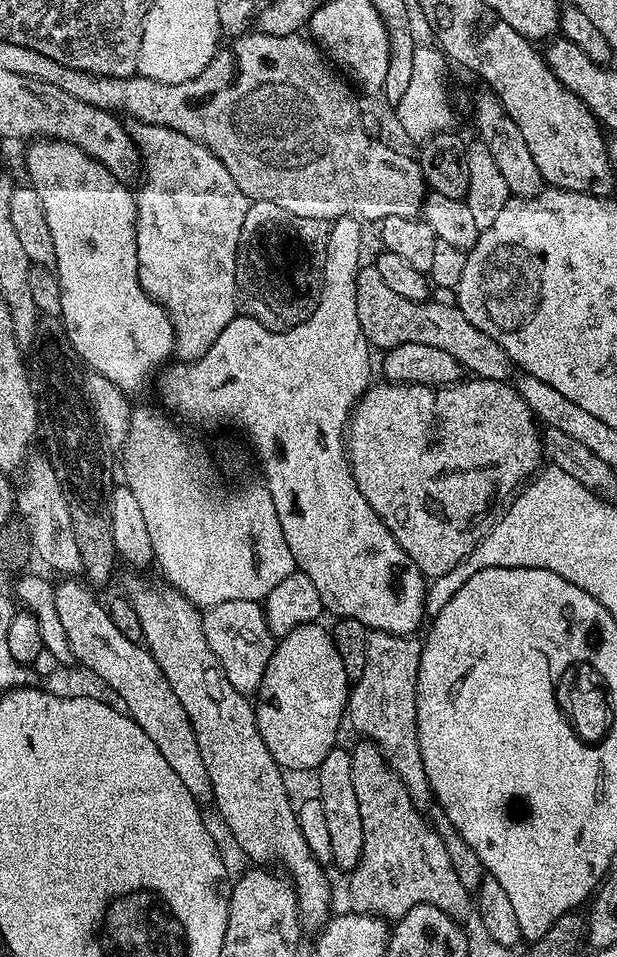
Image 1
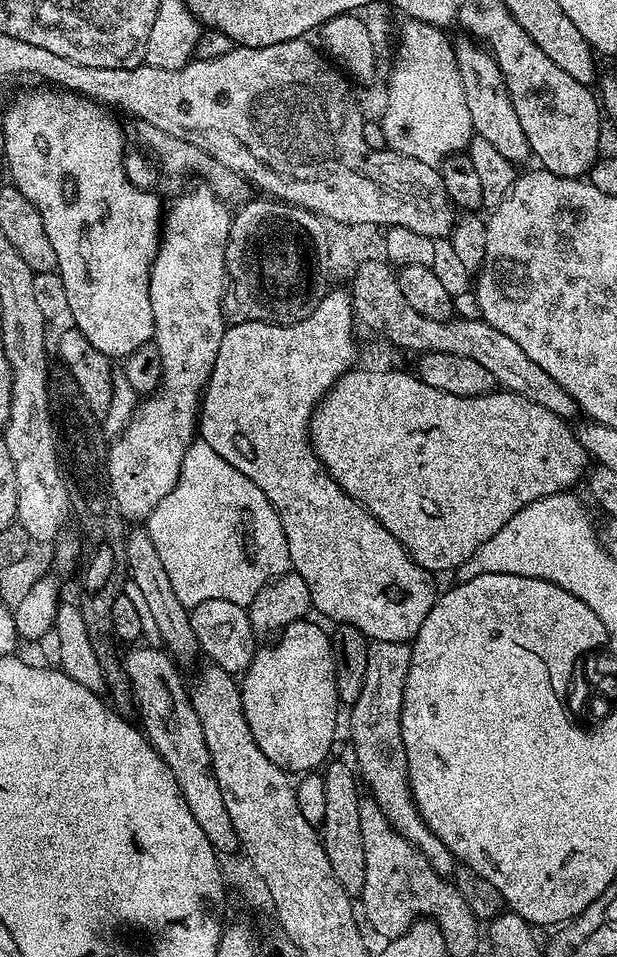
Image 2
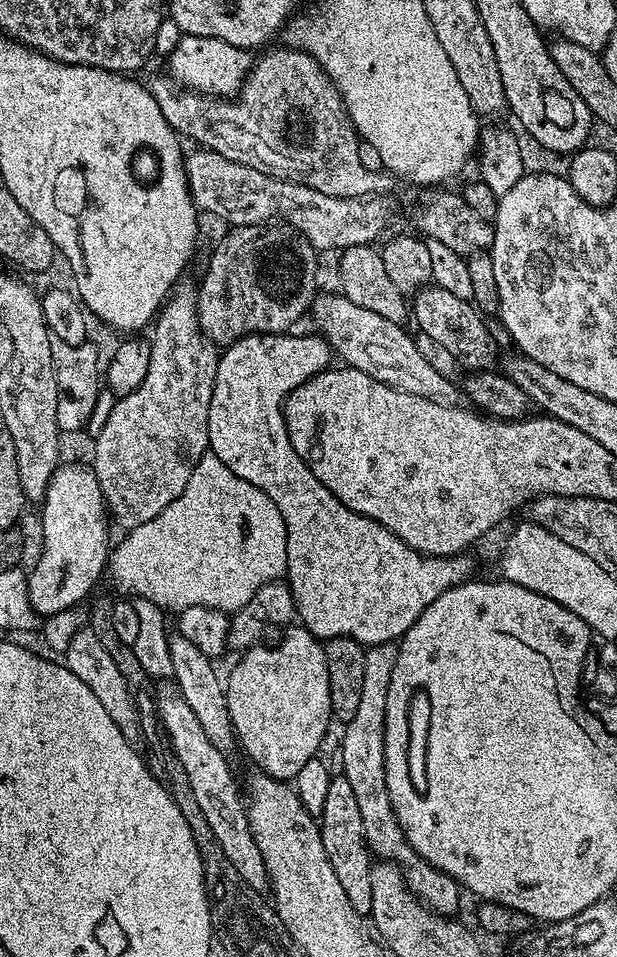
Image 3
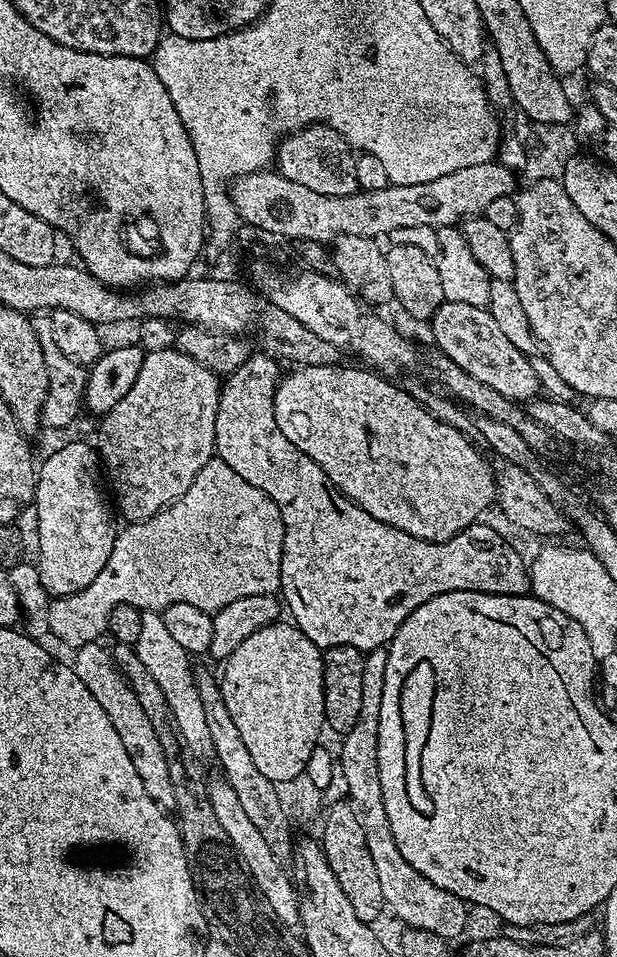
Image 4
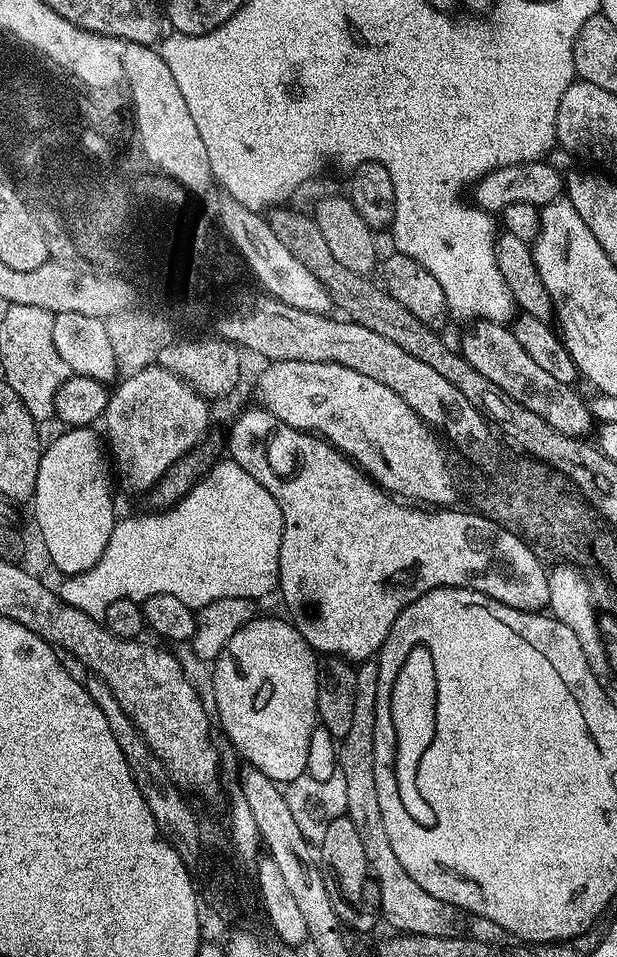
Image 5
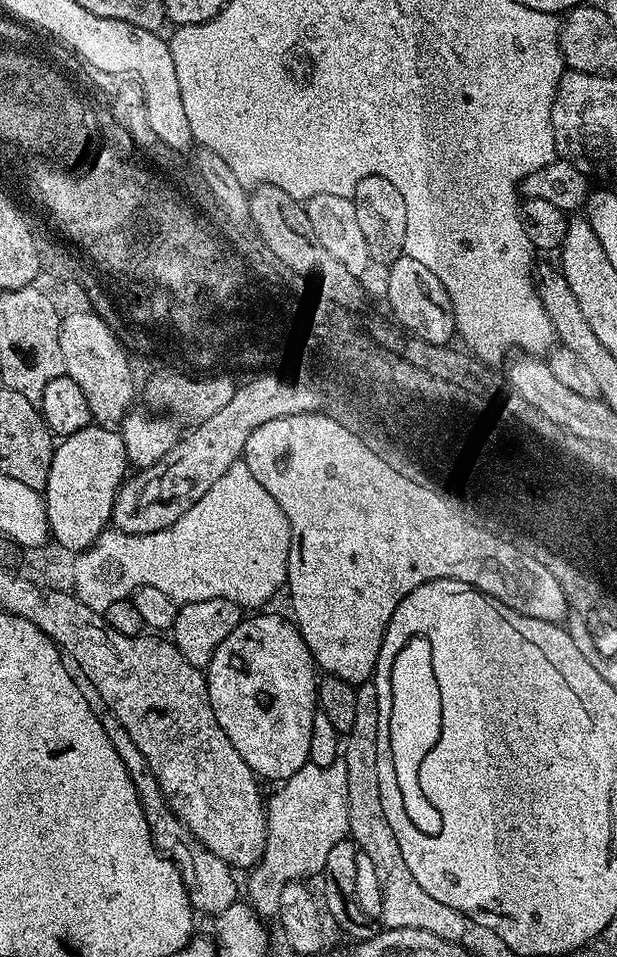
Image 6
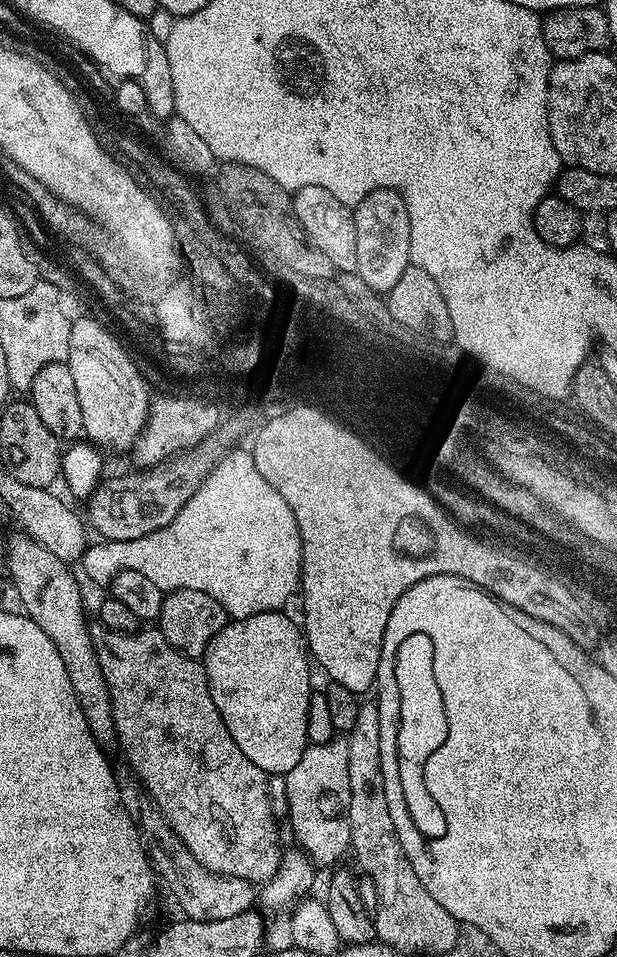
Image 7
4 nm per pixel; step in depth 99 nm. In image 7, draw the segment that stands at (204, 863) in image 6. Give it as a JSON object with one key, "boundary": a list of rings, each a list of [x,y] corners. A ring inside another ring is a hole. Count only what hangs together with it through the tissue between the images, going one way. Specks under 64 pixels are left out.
{"boundary":[[[145,802],[138,812],[140,839],[144,842],[144,851],[154,869],[155,875],[172,887],[176,900],[185,917],[189,920],[217,920],[218,918],[234,918],[234,914],[253,911],[258,900],[257,885],[249,880],[220,876],[217,872],[208,872],[190,850],[186,850],[186,842],[174,834],[172,827],[159,808],[151,802]]]}

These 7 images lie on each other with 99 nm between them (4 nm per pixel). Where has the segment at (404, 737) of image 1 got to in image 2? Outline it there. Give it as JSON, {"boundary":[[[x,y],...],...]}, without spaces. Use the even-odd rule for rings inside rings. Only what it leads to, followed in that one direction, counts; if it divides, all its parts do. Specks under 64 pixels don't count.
{"boundary":[[[381,640],[369,643],[366,682],[362,686],[362,694],[358,694],[358,702],[350,706],[349,712],[352,713],[348,716],[348,732],[352,735],[352,752],[356,755],[354,764],[359,779],[367,791],[368,788],[372,791],[369,792],[370,799],[380,807],[382,814],[386,814],[386,818],[395,826],[396,833],[423,852],[434,870],[446,878],[456,867],[455,857],[417,811],[408,785],[408,763],[406,750],[402,746],[400,719],[402,694],[406,690],[406,674],[410,670],[411,657],[411,643]]]}

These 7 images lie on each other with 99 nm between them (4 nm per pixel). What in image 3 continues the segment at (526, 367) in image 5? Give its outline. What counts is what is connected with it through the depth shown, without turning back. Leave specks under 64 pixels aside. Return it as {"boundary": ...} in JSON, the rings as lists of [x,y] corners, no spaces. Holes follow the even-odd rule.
{"boundary":[[[435,286],[421,288],[410,304],[410,316],[416,324],[441,348],[449,352],[464,370],[492,370],[496,364],[496,340],[490,329],[484,325],[481,315],[471,300],[457,298],[450,290]]]}

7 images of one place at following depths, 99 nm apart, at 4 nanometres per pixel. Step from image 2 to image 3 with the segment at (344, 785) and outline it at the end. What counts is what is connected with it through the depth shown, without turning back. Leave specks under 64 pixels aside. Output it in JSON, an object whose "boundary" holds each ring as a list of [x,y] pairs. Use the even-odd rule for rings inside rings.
{"boundary":[[[342,774],[331,777],[327,787],[325,808],[318,815],[322,846],[326,846],[326,854],[330,866],[334,866],[334,874],[338,877],[346,898],[350,898],[350,906],[359,916],[365,918],[372,915],[374,894],[370,890],[370,874],[374,857],[368,846],[368,839],[362,830],[362,814],[358,810],[358,802],[354,798],[354,790],[350,782]]]}

